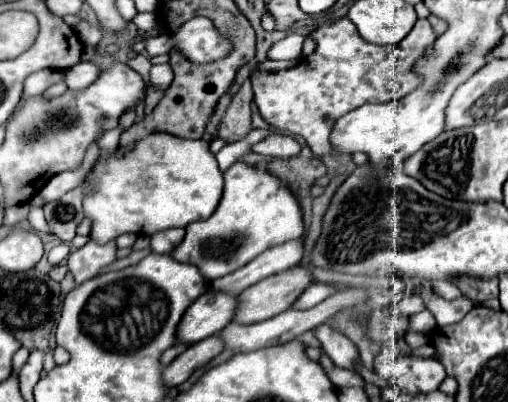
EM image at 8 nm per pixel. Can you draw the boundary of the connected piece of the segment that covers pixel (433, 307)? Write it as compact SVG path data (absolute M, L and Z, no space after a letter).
M428 290L428 296L424 296L424 298L426 298L426 304L428 304L428 310L438 320L438 326L456 324L472 310L472 302L466 296L448 302L448 300L440 298L434 290Z

